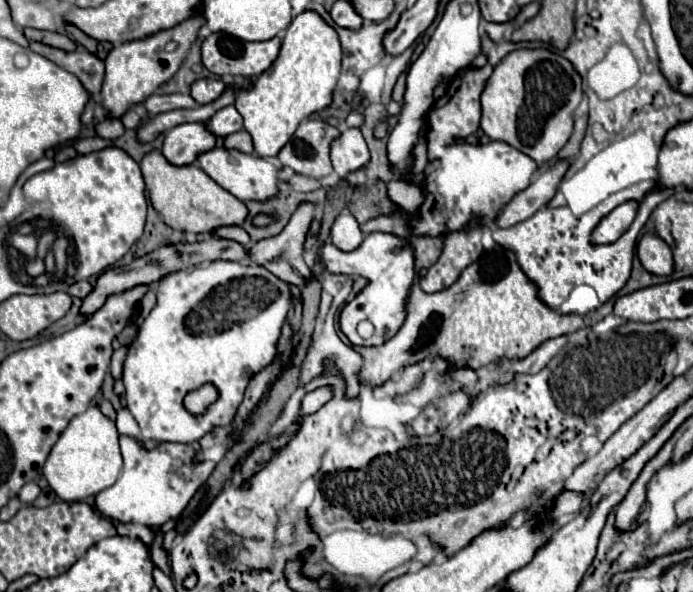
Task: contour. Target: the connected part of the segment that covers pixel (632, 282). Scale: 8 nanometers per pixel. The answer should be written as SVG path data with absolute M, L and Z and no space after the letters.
M636 260L634 262L634 268L632 268L632 276L630 276L628 284L624 286L624 294L630 294L634 290L646 288L646 286L652 286L652 284L654 284L654 276L652 274L646 274L646 272L640 272L640 264Z

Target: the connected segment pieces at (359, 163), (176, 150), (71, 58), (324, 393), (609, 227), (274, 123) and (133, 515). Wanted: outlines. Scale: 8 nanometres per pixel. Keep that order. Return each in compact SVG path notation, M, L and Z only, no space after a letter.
M348 128L346 132L342 132L342 136L332 142L330 158L332 158L336 174L342 180L350 172L368 166L370 152L368 152L368 146L362 138L362 132L358 128Z
M202 122L180 124L166 134L162 154L170 164L186 166L186 164L194 164L200 152L212 150L214 144L216 138L206 130Z
M30 42L30 50L48 58L50 62L62 66L64 70L72 72L82 86L92 94L92 96L100 96L100 88L102 88L102 80L104 80L104 62L100 58L96 58L90 52L64 52L52 46L44 46L40 42Z
M322 386L322 388L316 388L312 392L308 392L302 402L300 402L300 414L306 416L306 414L314 414L318 412L328 400L332 400L332 388L330 386Z
M624 202L622 206L618 206L616 210L612 210L594 230L594 242L596 244L610 244L616 242L622 232L626 232L636 216L636 202Z
M302 12L292 20L274 64L254 80L252 90L236 92L234 106L244 118L244 130L252 136L254 152L260 158L278 156L304 118L330 106L340 78L340 58L338 34L316 12Z
M120 436L120 448L124 456L124 470L110 488L96 496L96 508L114 522L162 526L170 518L178 518L216 466L210 460L196 464L194 450L188 444L162 442L158 448L148 452L138 440Z

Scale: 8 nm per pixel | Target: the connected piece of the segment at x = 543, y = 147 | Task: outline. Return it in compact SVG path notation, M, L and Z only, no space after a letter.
M546 48L514 50L492 72L482 92L480 128L490 140L500 140L524 152L538 164L556 158L572 134L572 112L584 92L574 66Z

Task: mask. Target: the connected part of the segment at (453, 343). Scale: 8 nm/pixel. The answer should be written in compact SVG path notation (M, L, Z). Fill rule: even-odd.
M494 246L492 250L482 252L482 256L472 262L450 288L428 294L418 286L412 286L406 302L406 320L398 334L382 346L360 348L360 354L366 360L366 368L360 376L370 386L382 384L390 378L390 372L398 372L408 364L416 364L436 354L444 356L454 366L468 364L472 368L482 368L502 356L524 358L542 342L572 334L580 328L586 328L586 316L560 314L546 306L538 298L538 286L532 284L516 264L516 254Z

